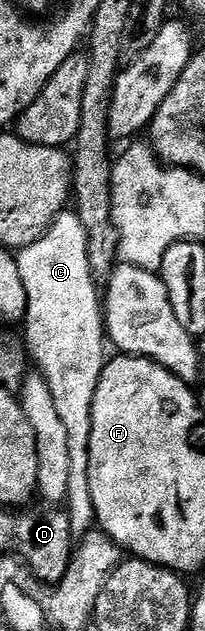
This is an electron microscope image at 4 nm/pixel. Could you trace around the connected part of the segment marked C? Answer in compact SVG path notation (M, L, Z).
M62 211L53 218L48 229L25 246L16 254L19 267L19 279L23 279L23 287L27 291L27 311L23 322L23 340L31 354L32 360L37 360L36 368L45 378L47 387L51 389L51 399L55 401L55 408L59 411L59 419L67 430L67 444L69 458L71 458L71 483L67 498L67 512L69 526L75 535L90 532L96 522L97 512L95 503L91 499L89 486L89 448L91 447L91 407L93 396L101 373L105 370L107 356L107 330L103 320L103 305L99 300L99 285L95 282L95 274L91 271L87 259L87 231L83 231L83 223L77 218L76 212Z

